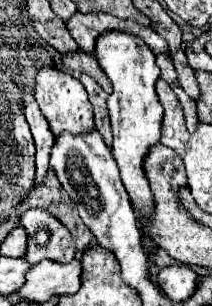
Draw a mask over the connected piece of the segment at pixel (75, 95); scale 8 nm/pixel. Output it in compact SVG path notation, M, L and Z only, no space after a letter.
M43 66L35 76L35 98L37 98L37 104L43 112L43 116L49 120L49 126L55 136L59 136L63 130L67 130L71 134L83 134L83 132L89 132L95 128L93 106L87 98L87 92L85 92L83 84L77 78L73 78L71 74L65 74L57 68Z

